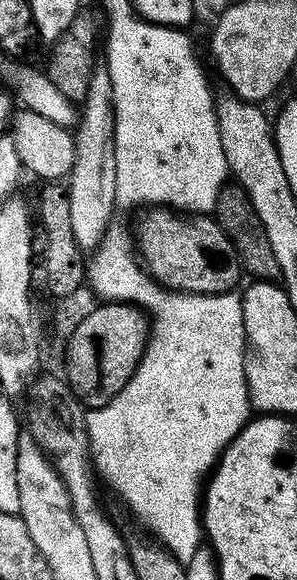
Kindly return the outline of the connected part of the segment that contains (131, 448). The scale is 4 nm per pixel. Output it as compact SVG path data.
M108 228L104 233L102 241L95 246L93 250L91 263L86 266L85 277L91 283L91 289L104 302L121 301L129 305L138 305L144 310L149 318L149 336L147 338L147 346L143 352L141 363L137 367L137 371L133 371L133 379L129 379L129 383L125 383L125 387L121 387L121 391L113 399L109 399L109 403L105 403L105 407L90 410L86 414L87 433L91 436L91 452L93 454L94 464L97 466L98 472L115 488L115 493L131 508L131 513L148 529L150 536L154 538L158 544L164 546L169 552L174 553L180 561L186 563L190 557L201 546L201 538L204 536L203 527L200 521L200 505L201 494L205 489L205 482L208 480L209 474L219 463L219 458L223 455L223 450L227 444L236 437L247 424L252 416L251 400L249 399L249 391L247 390L247 380L245 379L245 359L243 354L247 351L245 343L245 331L243 330L243 302L235 299L235 301L227 301L231 299L220 299L215 295L196 295L193 293L180 293L173 289L165 289L159 282L149 276L146 268L141 264L140 258L137 256L136 246L133 244L132 238L123 229Z

